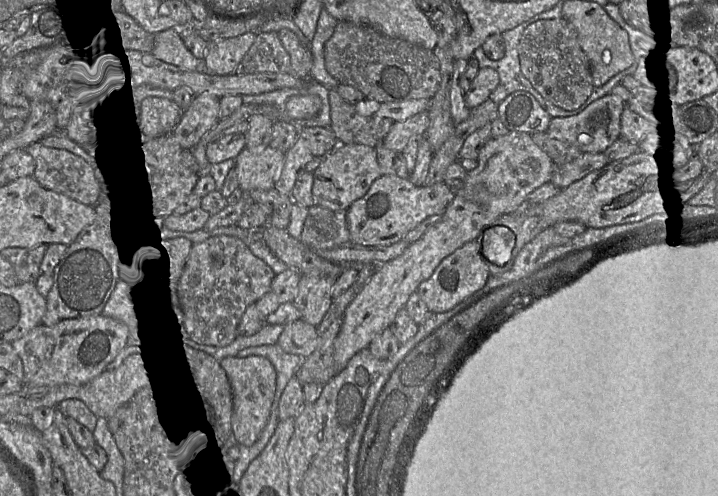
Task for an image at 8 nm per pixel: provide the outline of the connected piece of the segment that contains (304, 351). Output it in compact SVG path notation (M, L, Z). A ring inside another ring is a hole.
M302 319L284 325L276 345L286 353L307 358L318 342L317 328Z

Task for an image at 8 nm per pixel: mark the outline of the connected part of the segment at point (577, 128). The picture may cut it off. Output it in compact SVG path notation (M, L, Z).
M610 94L594 101L582 113L551 119L548 134L557 140L576 146L582 153L603 153L621 136L621 115L625 102Z

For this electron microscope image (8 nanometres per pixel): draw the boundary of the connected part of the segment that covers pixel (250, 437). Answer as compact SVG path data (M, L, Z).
M262 357L227 358L214 364L223 377L229 395L227 436L236 450L246 450L259 439L268 421L275 392L275 370Z

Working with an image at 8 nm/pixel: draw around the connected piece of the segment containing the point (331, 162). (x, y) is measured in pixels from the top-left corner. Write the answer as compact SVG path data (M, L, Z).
M338 144L322 157L318 168L313 172L314 205L333 211L347 211L354 201L366 194L380 175L382 174L374 147L362 144Z

